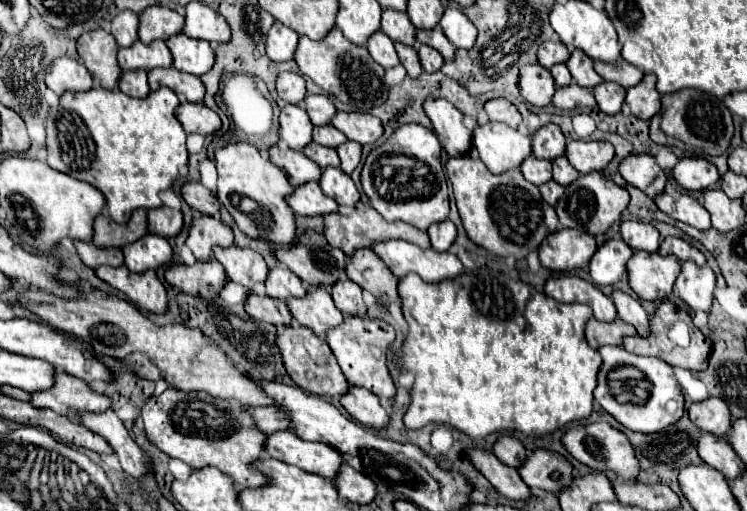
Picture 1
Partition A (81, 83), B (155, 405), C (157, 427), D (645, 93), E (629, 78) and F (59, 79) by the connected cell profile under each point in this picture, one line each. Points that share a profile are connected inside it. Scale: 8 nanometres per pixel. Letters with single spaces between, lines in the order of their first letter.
A F
B C
D
E

